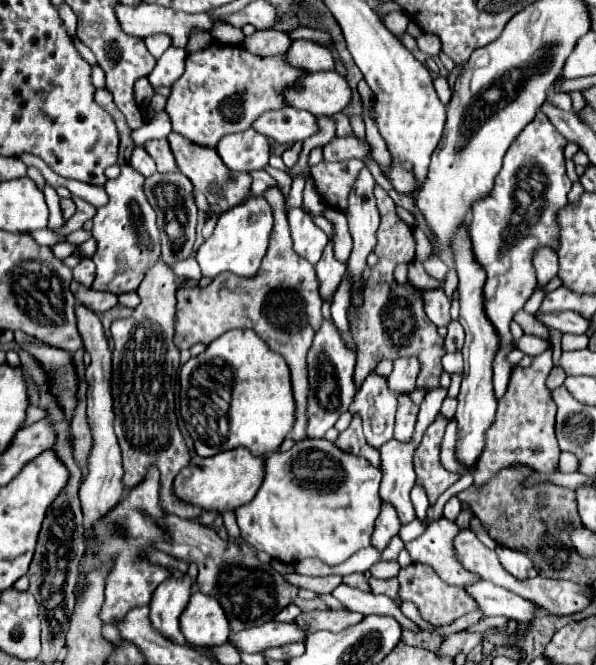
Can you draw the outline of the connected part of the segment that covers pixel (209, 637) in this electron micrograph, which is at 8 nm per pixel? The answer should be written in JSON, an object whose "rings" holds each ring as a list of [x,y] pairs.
{"rings":[[[193,592],[181,614],[181,632],[193,646],[221,646],[231,630],[219,602],[203,592]]]}

